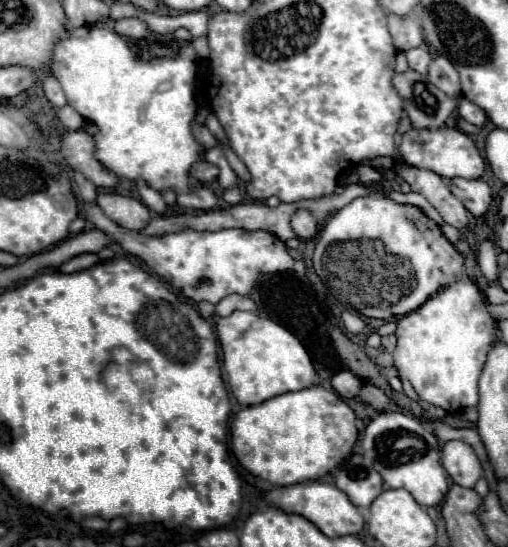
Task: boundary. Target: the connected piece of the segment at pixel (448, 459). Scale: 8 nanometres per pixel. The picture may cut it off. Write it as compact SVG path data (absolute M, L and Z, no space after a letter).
M450 440L444 444L442 466L450 478L464 488L472 488L482 476L482 464L478 456L474 454L472 446L462 440Z

